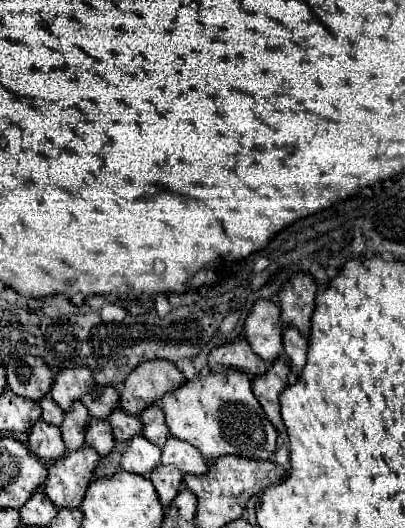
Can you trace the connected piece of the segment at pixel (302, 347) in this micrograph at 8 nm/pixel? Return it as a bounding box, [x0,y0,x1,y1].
[284,328,308,372]

